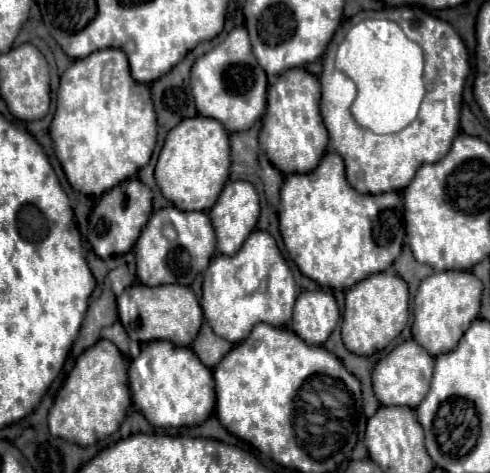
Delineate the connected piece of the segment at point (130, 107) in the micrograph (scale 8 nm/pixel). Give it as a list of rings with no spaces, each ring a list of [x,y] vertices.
[[[106,48],[106,50],[98,50],[98,52],[92,52],[90,56],[86,58],[80,58],[76,60],[62,76],[60,76],[60,88],[58,88],[58,98],[56,98],[56,114],[54,114],[54,120],[50,124],[50,138],[54,140],[54,152],[66,172],[66,178],[70,182],[70,186],[82,194],[88,194],[88,196],[96,196],[100,198],[104,192],[108,192],[112,186],[118,186],[120,182],[124,182],[124,178],[134,178],[136,172],[140,168],[144,168],[148,162],[150,162],[150,156],[152,156],[152,150],[154,150],[154,144],[156,144],[156,112],[154,112],[154,106],[152,106],[152,98],[150,98],[150,88],[146,84],[140,84],[136,82],[132,76],[130,76],[130,70],[128,70],[128,60],[126,60],[126,54],[122,50],[114,50],[114,48]]]

